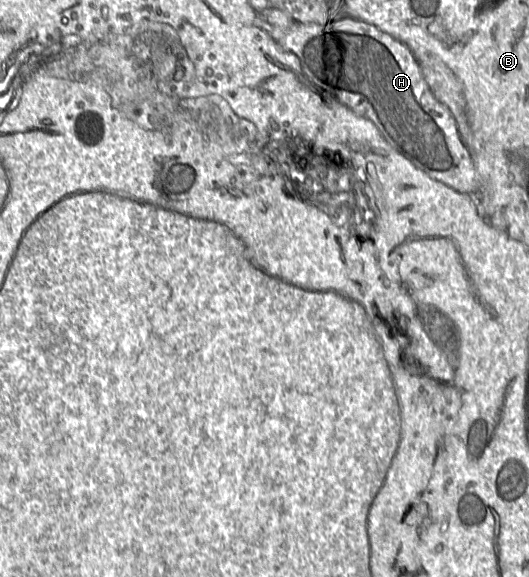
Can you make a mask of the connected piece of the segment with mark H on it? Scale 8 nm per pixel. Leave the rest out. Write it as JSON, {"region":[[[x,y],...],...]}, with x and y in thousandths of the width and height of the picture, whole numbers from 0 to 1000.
{"region":[[[664,36],[664,38],[622,38],[622,40],[552,40],[548,49],[522,68],[527,76],[539,87],[554,92],[567,107],[567,116],[573,130],[603,156],[622,159],[664,192],[681,203],[688,203],[701,210],[718,227],[728,243],[756,267],[769,274],[784,289],[796,293],[811,307],[826,312],[856,329],[896,338],[902,334],[905,310],[896,289],[892,272],[885,258],[877,253],[871,237],[866,229],[862,210],[849,191],[839,180],[824,172],[817,158],[813,156],[807,142],[802,137],[792,109],[784,102],[775,83],[754,69],[743,66],[739,61],[722,55],[705,42],[694,36]]]}

